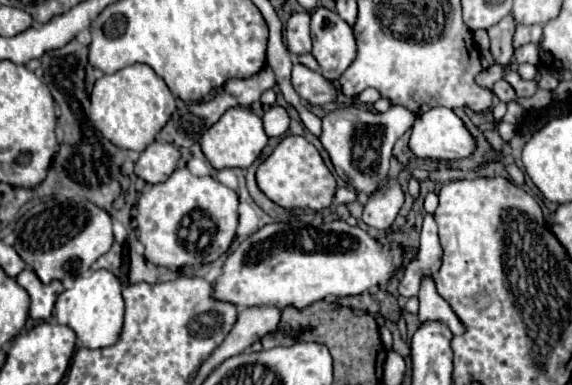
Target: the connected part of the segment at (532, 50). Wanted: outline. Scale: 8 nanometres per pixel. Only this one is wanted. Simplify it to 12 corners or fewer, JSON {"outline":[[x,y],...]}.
{"outline":[[538,44],[520,46],[514,54],[516,62],[538,64]]}

